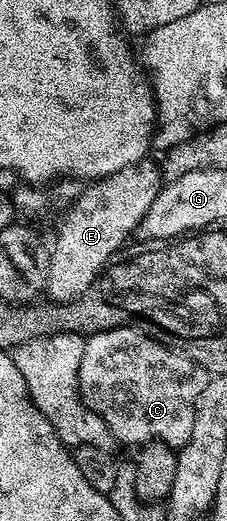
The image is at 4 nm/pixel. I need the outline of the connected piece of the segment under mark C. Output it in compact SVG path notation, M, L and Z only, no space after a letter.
M116 326L112 330L94 332L85 337L85 341L84 358L80 358L78 371L78 389L87 408L106 423L111 437L122 444L134 444L133 446L160 440L175 450L184 447L192 438L196 398L200 398L211 373L197 359L189 360L134 328Z

